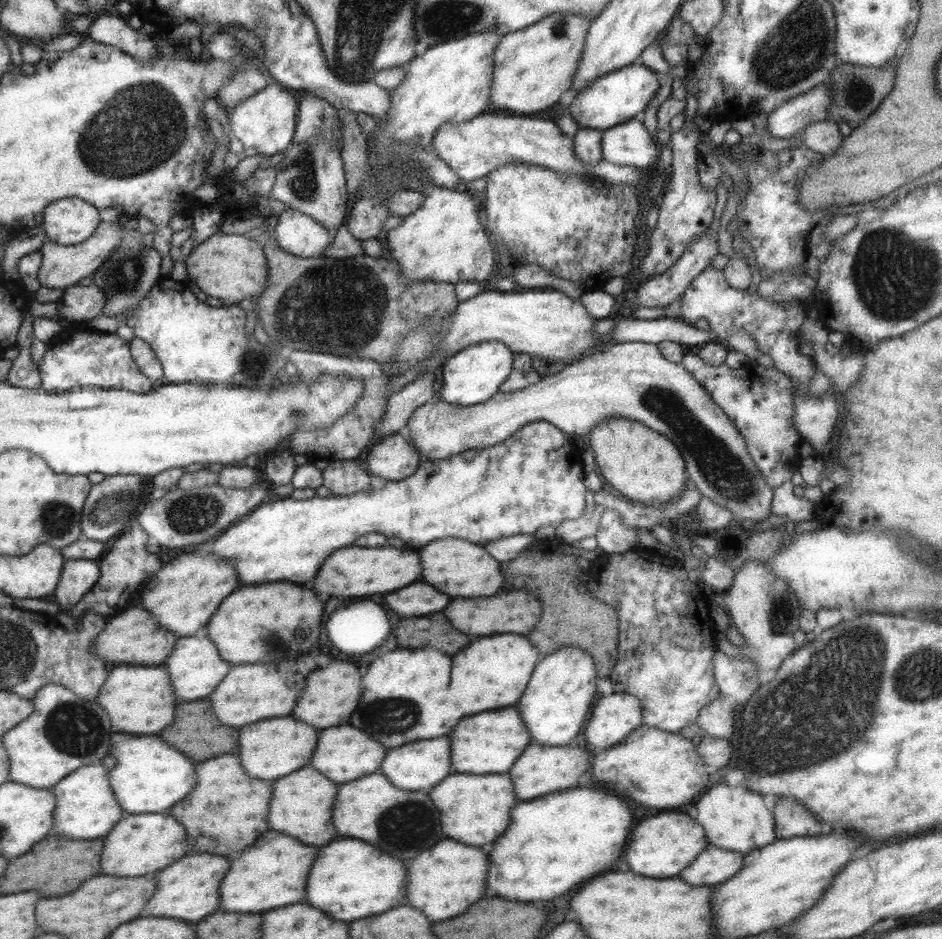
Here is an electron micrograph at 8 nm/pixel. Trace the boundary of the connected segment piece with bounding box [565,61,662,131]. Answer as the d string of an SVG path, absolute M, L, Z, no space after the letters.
M637 61L631 66L610 72L590 82L584 90L578 90L578 94L575 92L572 103L565 109L572 113L572 117L576 122L580 122L582 128L604 131L634 119L638 112L645 110L649 100L657 94L660 88L661 77Z

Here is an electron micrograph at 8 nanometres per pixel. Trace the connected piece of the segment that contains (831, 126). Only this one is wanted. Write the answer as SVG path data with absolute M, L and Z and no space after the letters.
M830 120L809 124L794 138L795 142L799 142L799 147L812 149L823 155L834 154L845 140L838 124Z

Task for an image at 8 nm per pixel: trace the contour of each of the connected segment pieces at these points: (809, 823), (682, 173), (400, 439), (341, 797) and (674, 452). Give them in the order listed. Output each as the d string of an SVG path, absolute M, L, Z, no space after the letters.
M776 798L774 801L775 825L778 839L794 838L795 835L820 835L820 822L794 798Z
M691 119L686 125L682 125L677 132L670 134L673 150L672 174L659 206L658 224L654 226L654 231L648 240L647 254L638 269L642 271L642 276L645 274L652 277L662 274L674 266L674 262L686 252L686 248L692 242L692 237L696 238L704 234L714 220L716 191L706 190L702 186L698 172L698 155L700 153L697 146L702 140L702 133Z
M398 432L384 437L379 444L371 445L364 463L368 473L379 482L390 482L414 474L423 459L410 437L405 432Z
M381 772L339 785L332 822L340 836L360 838L400 860L418 856L424 850L420 846L434 846L442 838L441 822L438 822L434 802L430 802L426 794L410 794L408 790L400 790Z
M608 418L598 422L589 434L596 466L618 493L645 505L666 503L684 493L689 484L685 460L669 437L638 420L626 418Z

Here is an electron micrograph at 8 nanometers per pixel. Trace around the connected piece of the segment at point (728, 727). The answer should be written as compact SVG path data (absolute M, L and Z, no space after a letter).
M720 695L718 699L709 702L700 711L696 723L702 728L704 735L728 739L736 732L734 731L736 706L732 706L723 698L724 696Z

